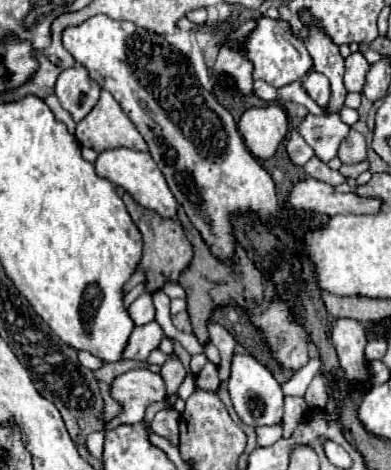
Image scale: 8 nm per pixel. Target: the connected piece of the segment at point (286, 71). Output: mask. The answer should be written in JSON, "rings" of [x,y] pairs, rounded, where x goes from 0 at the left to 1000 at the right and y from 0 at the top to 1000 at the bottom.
{"rings":[[[668,34],[662,55],[642,68],[637,85],[627,89],[627,102],[632,102],[637,128],[652,140],[647,166],[678,170],[698,187],[719,187],[729,179],[770,170],[801,145],[801,123],[790,119],[780,89],[765,85],[760,77],[749,77],[724,43],[688,43],[688,38]]]}

